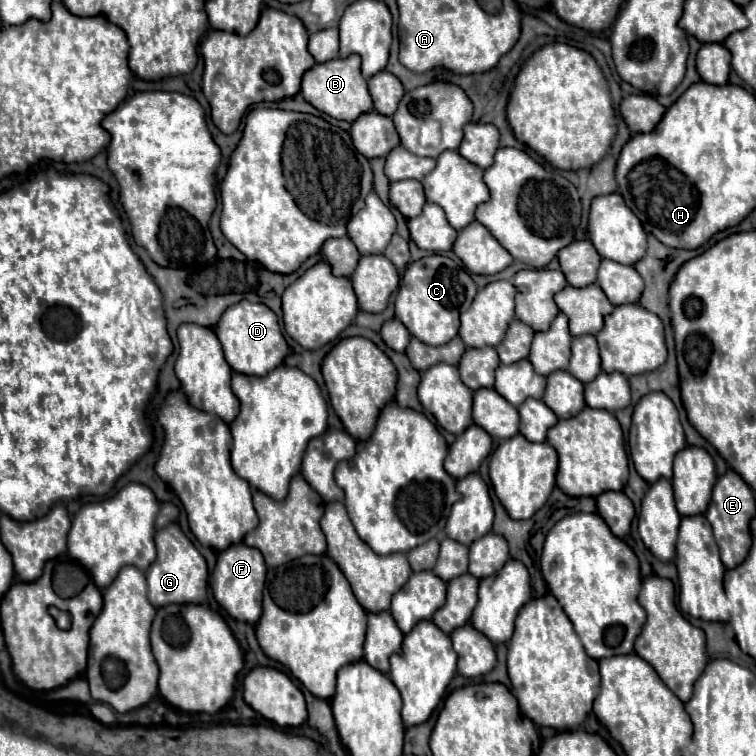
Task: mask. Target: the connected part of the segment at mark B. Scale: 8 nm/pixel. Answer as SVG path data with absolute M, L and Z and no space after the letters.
M350 54L348 58L328 60L324 64L316 64L310 70L306 70L300 92L306 98L306 102L310 102L314 108L326 112L336 120L354 122L360 114L372 110L372 98L368 94L366 80L360 72L360 56L356 54Z

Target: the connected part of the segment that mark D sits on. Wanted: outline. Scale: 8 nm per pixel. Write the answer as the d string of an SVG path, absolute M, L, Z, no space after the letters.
M248 300L232 304L222 314L220 322L214 326L214 332L222 344L222 350L224 350L228 364L236 372L248 372L254 376L264 376L272 368L280 366L288 354L288 344L282 336L278 318L266 304L254 304Z

